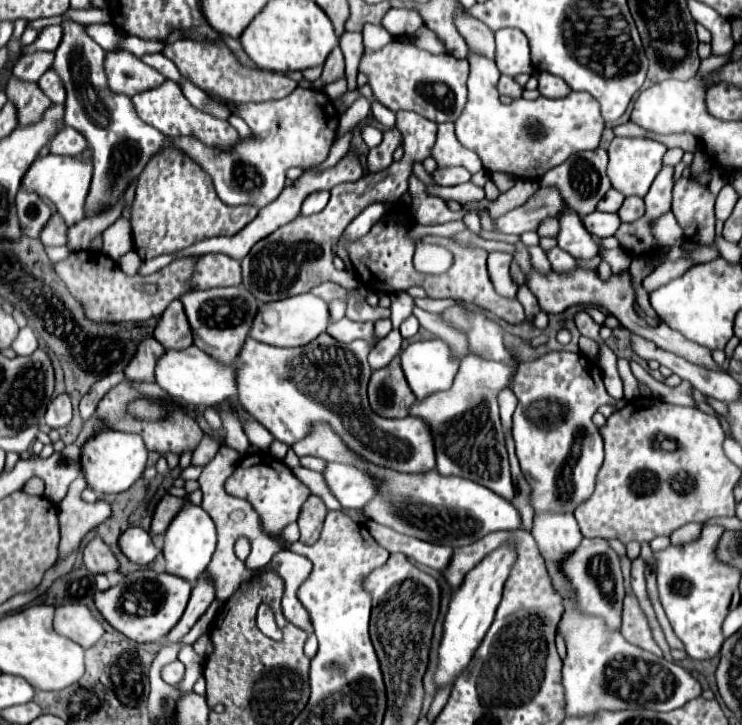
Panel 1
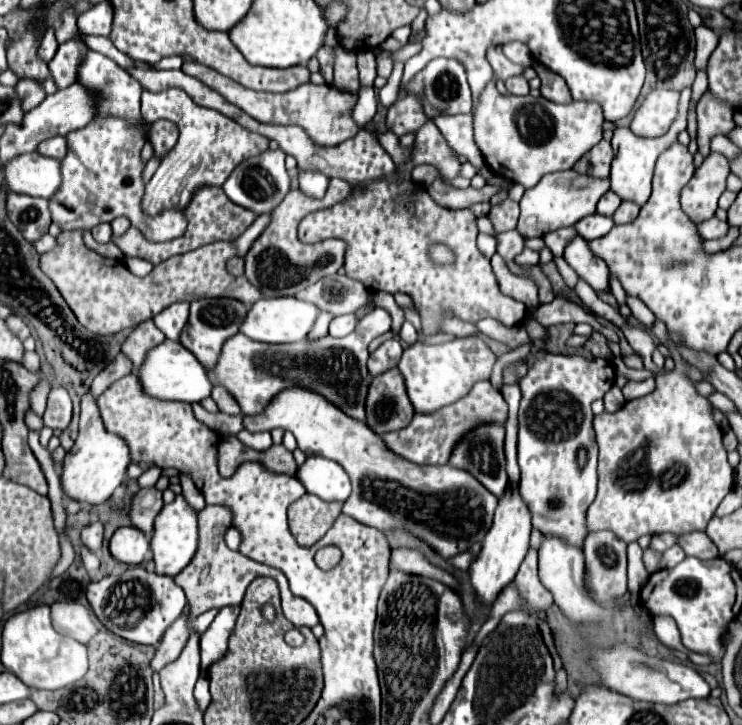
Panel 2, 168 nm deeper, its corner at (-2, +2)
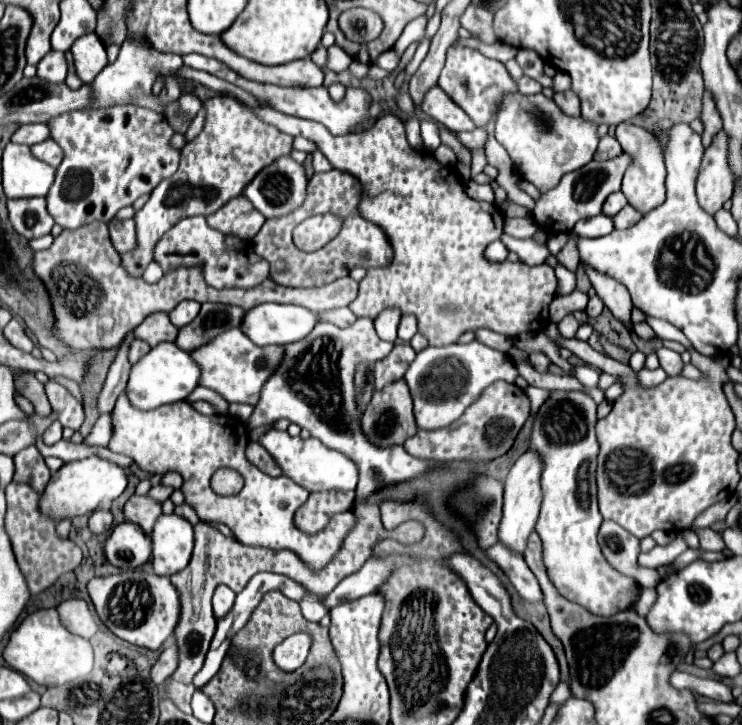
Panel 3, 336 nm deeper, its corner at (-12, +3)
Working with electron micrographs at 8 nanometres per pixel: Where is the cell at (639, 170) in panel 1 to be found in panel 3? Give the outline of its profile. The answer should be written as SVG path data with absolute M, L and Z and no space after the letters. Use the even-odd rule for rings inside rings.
M622 122L616 128L616 140L620 142L622 150L632 158L632 164L628 166L624 180L622 180L622 192L628 198L632 206L636 206L642 214L654 210L660 206L666 198L664 190L664 178L666 178L666 168L664 168L664 144L648 130L634 126L630 122Z

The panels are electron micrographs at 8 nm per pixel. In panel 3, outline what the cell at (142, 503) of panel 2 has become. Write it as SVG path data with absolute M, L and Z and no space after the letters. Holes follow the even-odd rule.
M134 494L124 506L126 520L138 524L144 530L144 534L152 534L152 528L160 514L162 514L162 504L148 494L144 496Z

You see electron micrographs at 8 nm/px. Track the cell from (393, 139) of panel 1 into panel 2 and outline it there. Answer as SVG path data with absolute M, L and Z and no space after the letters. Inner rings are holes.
M406 95L388 109L386 125L396 135L406 135L406 133L416 133L426 121L428 117L422 109L422 101L418 101L418 97Z

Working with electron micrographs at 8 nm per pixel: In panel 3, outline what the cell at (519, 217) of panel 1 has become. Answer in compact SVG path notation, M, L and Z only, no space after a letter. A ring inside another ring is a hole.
M622 154L616 160L606 160L606 162L592 160L590 164L582 166L580 170L564 174L562 180L558 182L558 186L540 194L540 198L536 200L536 206L532 210L532 218L536 220L540 230L544 230L548 234L570 232L578 220L592 218L592 216L602 212L604 200L612 192L620 190L620 182L622 182L622 176L624 176L624 170L628 164L630 164L628 156Z

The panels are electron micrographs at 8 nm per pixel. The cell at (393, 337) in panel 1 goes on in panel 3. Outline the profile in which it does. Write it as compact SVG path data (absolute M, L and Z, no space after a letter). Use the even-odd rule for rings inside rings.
M396 342L394 350L386 358L378 360L372 368L376 390L402 378L404 372L408 370L410 362L414 360L414 356L416 356L416 352L412 350L412 346L408 342Z

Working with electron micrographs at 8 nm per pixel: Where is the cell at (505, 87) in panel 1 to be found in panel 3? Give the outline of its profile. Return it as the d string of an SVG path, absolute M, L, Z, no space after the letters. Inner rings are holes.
M522 76L522 78L518 80L518 92L522 92L522 94L536 94L536 92L540 92L540 90L542 90L542 86L540 86L536 80L528 78L528 76Z

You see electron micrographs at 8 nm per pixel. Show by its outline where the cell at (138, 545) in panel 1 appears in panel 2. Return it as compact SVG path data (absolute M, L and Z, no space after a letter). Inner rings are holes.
M118 527L110 539L110 553L116 561L126 565L138 565L146 559L150 543L146 535L136 527Z

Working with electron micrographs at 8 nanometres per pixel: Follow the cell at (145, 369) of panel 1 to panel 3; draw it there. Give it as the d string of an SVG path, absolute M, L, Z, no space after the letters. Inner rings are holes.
M158 312L158 314L150 314L136 330L134 330L134 338L144 340L150 344L150 348L154 348L160 342L174 342L178 336L178 328L172 326L172 322L168 320L168 314Z

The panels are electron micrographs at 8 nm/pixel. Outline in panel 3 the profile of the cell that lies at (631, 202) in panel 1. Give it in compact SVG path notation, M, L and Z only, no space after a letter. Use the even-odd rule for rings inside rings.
M628 204L624 210L620 210L620 212L614 216L614 226L616 226L618 230L630 228L630 226L634 226L640 218L642 218L642 214Z

